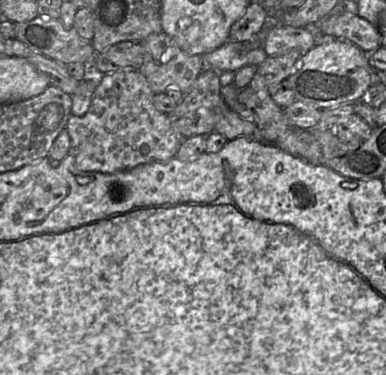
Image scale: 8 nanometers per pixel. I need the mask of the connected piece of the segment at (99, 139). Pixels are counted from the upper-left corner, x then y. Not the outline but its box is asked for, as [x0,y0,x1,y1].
[66,69,183,173]

